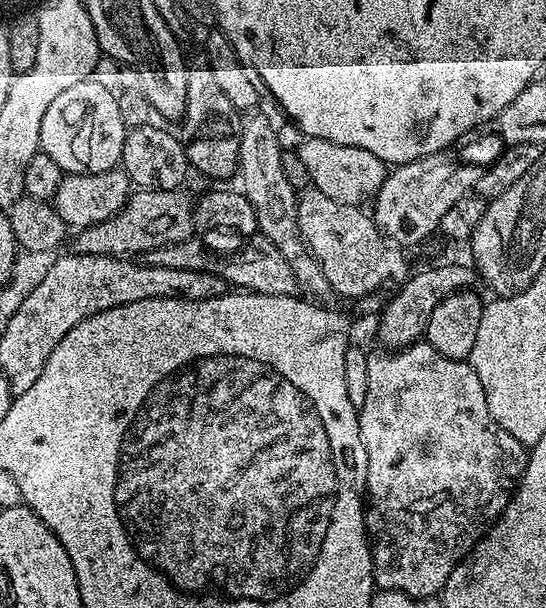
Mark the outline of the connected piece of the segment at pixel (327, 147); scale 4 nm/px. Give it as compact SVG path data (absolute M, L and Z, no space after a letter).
M310 136L302 141L298 151L302 162L306 162L306 170L310 170L311 187L322 190L334 202L360 206L365 203L363 200L371 201L386 175L386 165L374 158L370 150L358 150L358 146L342 146L326 138Z

